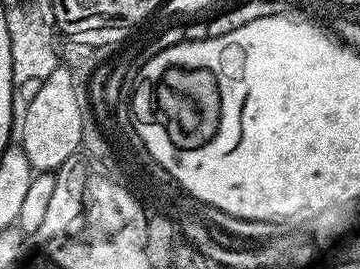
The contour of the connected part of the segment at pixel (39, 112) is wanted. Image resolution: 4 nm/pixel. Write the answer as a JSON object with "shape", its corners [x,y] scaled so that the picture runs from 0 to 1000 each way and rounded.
{"shape":[[[181,249],[136,253],[131,283],[100,316],[100,349],[75,364],[72,442],[50,535],[72,591],[83,591],[92,632],[114,643],[167,628],[172,606],[203,595],[222,554],[231,435],[206,338],[203,275]]]}

